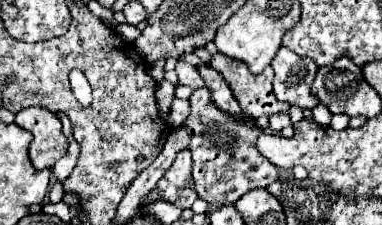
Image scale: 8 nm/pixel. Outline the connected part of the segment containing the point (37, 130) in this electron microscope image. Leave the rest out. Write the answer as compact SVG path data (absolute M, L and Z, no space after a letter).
M30 107L16 113L16 125L28 129L34 135L30 145L30 161L36 169L54 167L54 163L66 153L68 139L62 133L62 125L56 113Z

